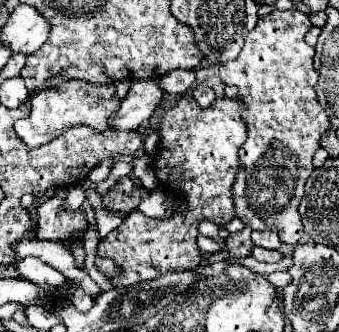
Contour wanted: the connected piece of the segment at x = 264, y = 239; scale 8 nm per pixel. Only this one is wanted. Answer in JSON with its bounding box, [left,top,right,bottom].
[251,230,281,250]

